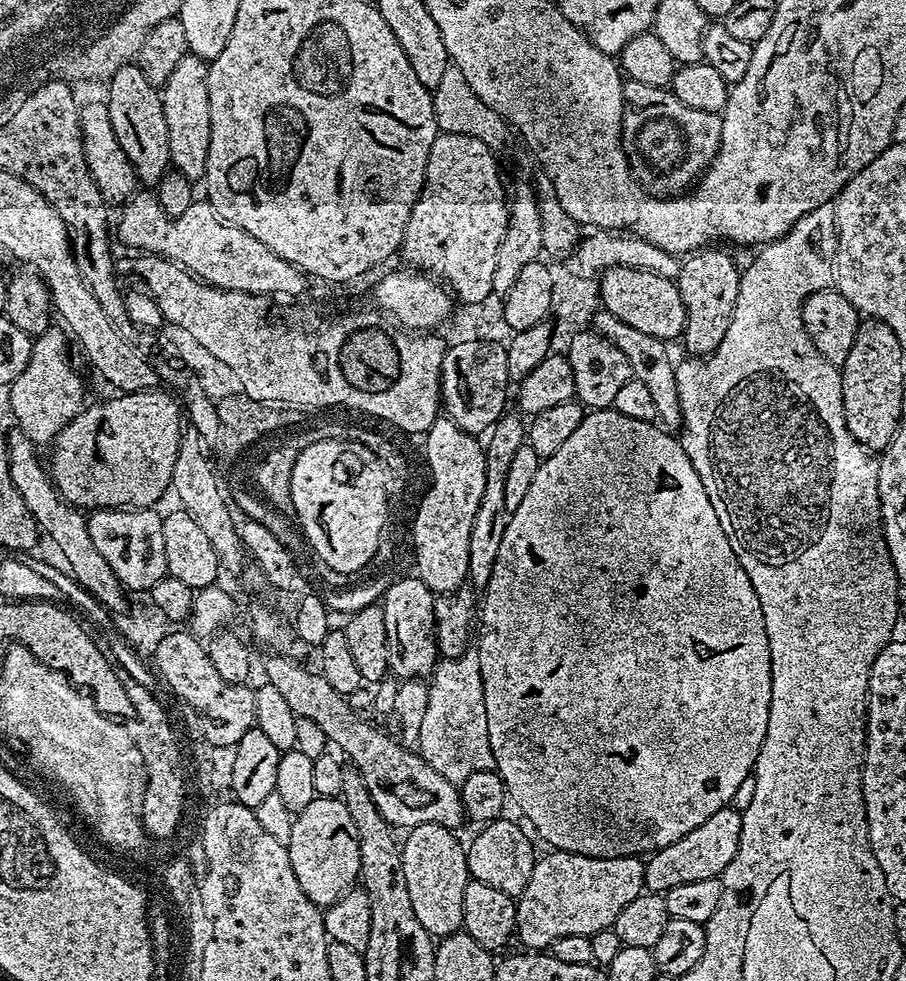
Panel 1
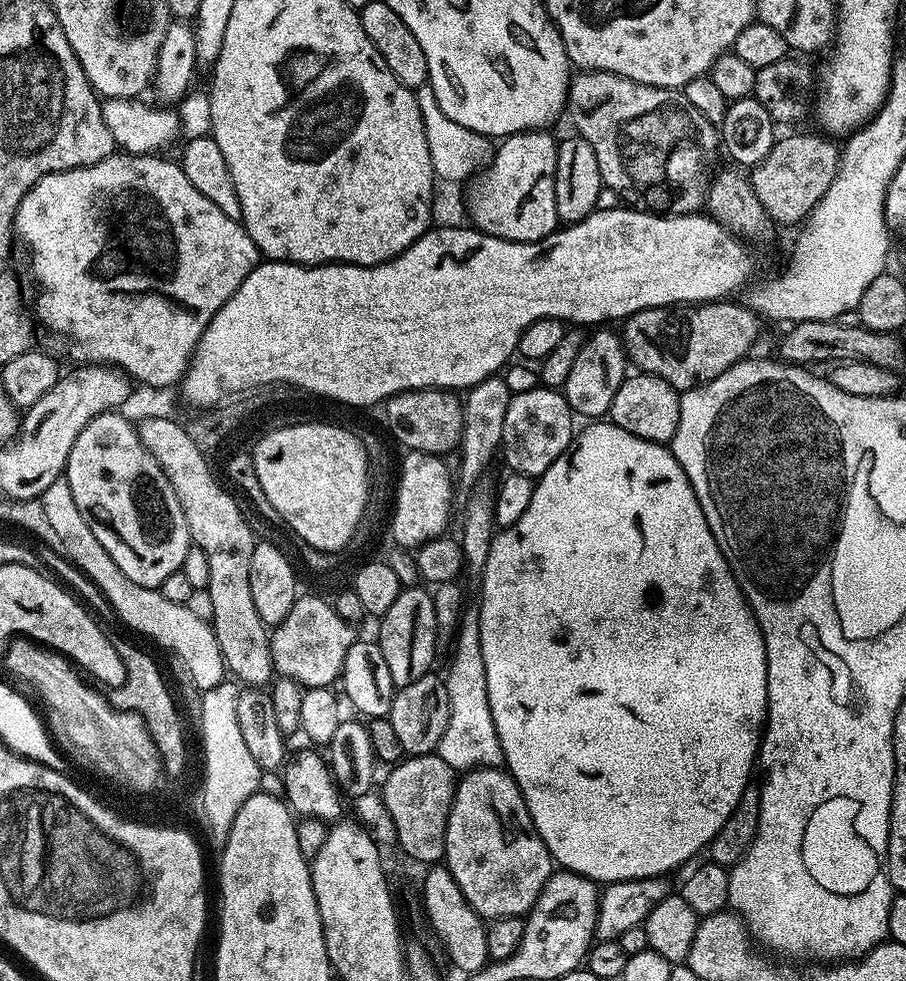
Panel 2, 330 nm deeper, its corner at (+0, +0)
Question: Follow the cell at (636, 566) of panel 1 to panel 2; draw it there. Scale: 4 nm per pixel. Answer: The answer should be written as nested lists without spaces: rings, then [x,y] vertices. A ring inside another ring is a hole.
[[[604,422],[589,423],[592,424],[589,428],[584,428],[581,432],[579,429],[575,433],[572,445],[546,469],[543,476],[535,481],[536,489],[530,498],[530,506],[526,506],[526,514],[522,514],[522,518],[518,518],[518,522],[514,522],[514,526],[497,531],[493,535],[489,546],[489,558],[482,575],[484,585],[480,588],[478,607],[480,609],[480,645],[482,646],[482,662],[486,666],[490,714],[494,718],[494,726],[498,730],[506,771],[520,787],[530,818],[553,861],[561,869],[576,872],[579,876],[585,876],[587,880],[610,885],[615,884],[617,880],[646,880],[663,877],[668,874],[664,872],[678,867],[679,864],[686,863],[695,852],[703,853],[718,834],[718,830],[722,830],[726,818],[730,818],[734,806],[738,806],[742,794],[750,787],[751,780],[748,779],[752,776],[752,768],[754,772],[758,764],[760,741],[768,719],[768,663],[766,662],[764,636],[760,633],[760,623],[757,622],[756,615],[752,613],[752,607],[748,605],[744,591],[738,586],[714,534],[709,530],[706,514],[702,510],[692,489],[692,483],[686,478],[680,463],[675,460],[665,445],[638,438],[634,434],[622,430],[617,424],[600,423]]]

